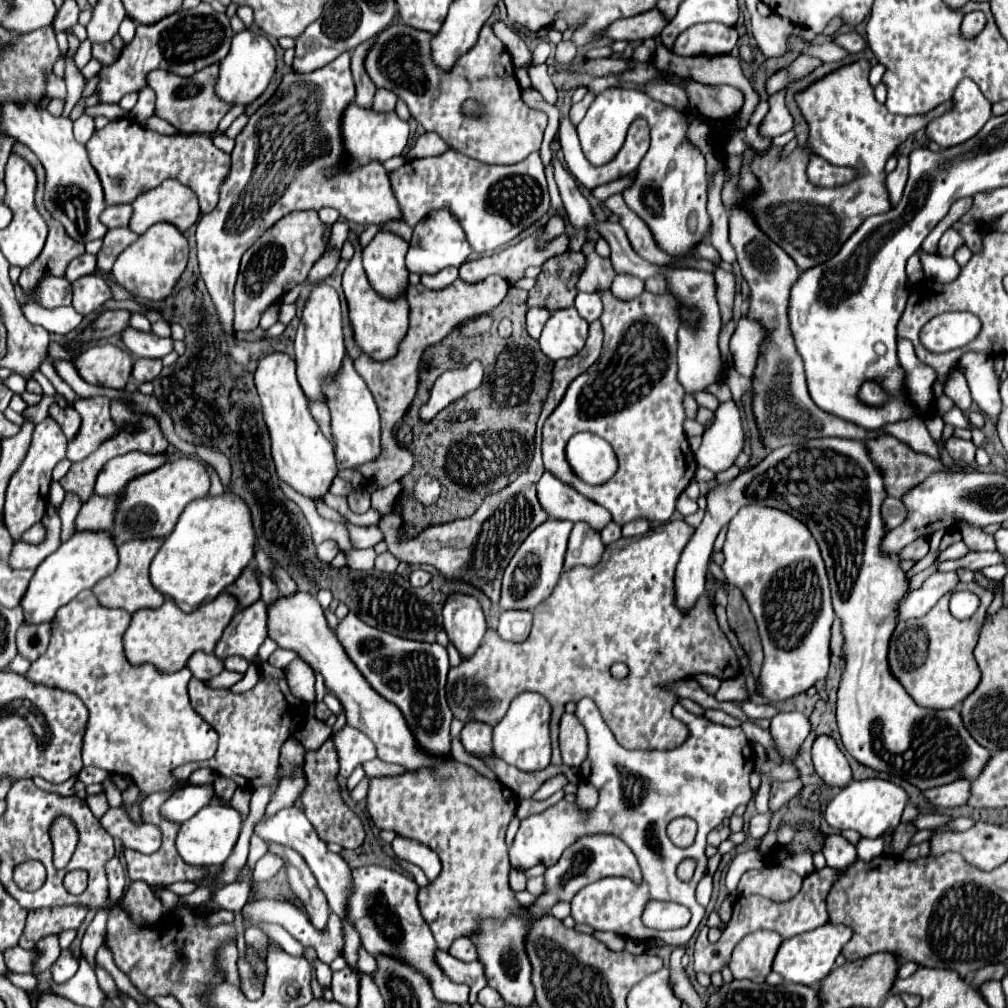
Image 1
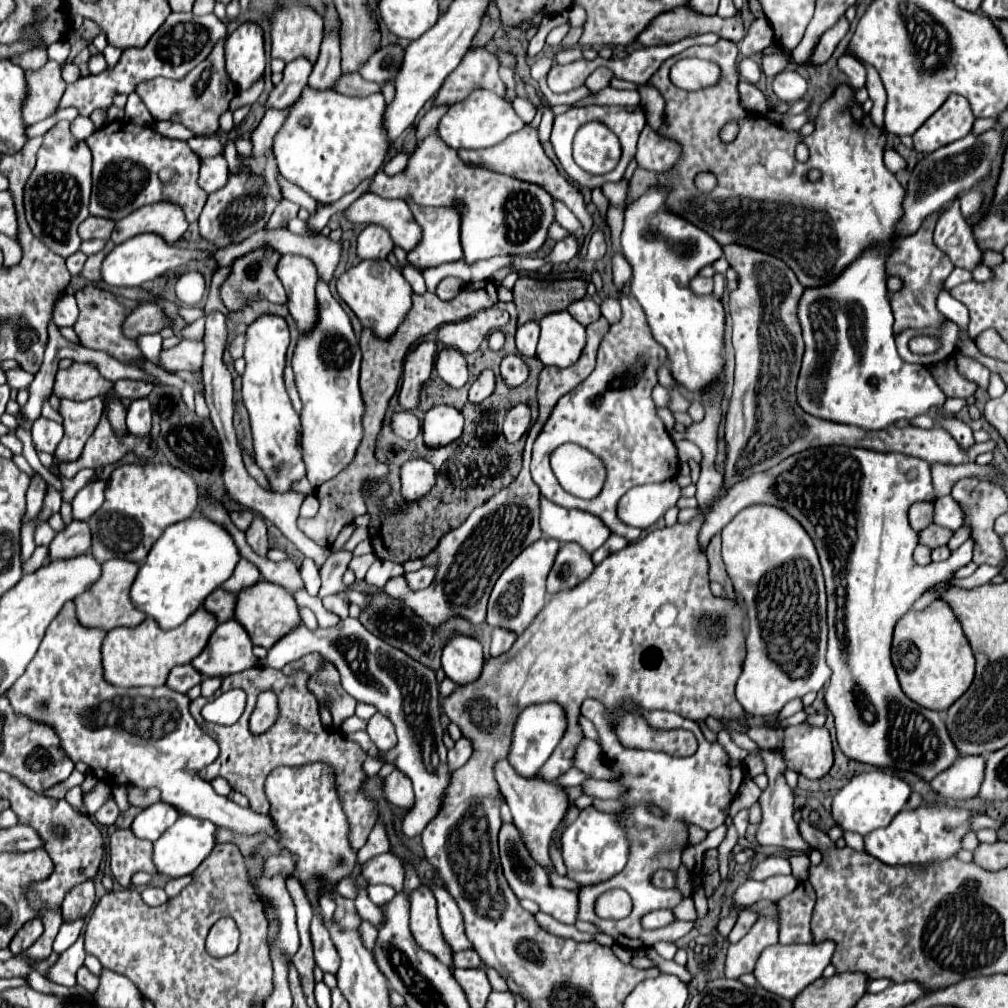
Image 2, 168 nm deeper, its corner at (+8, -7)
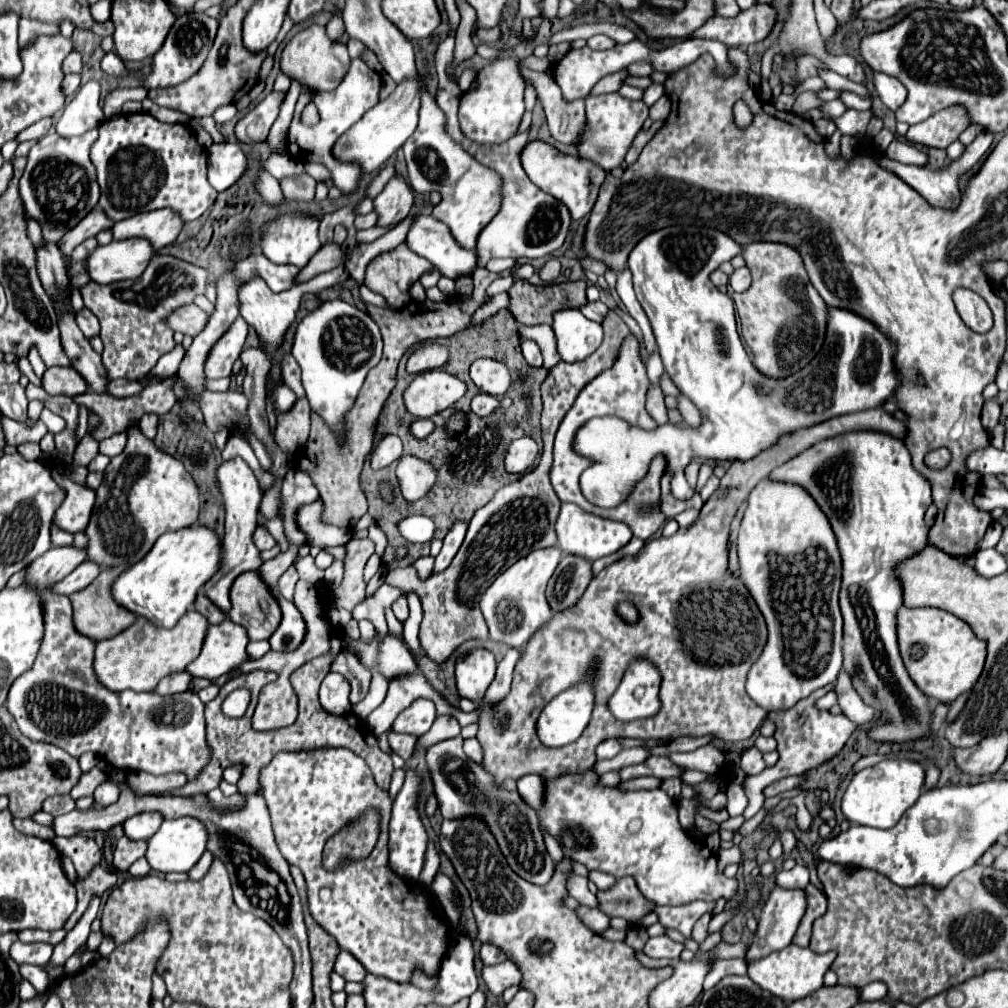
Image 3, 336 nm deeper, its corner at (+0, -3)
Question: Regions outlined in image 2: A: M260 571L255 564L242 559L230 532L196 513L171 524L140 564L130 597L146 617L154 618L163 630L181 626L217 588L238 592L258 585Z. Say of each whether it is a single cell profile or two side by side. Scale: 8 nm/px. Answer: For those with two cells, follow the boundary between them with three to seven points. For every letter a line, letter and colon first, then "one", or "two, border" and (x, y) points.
A: two, border (241, 558), (235, 565), (233, 572), (221, 584), (221, 587)

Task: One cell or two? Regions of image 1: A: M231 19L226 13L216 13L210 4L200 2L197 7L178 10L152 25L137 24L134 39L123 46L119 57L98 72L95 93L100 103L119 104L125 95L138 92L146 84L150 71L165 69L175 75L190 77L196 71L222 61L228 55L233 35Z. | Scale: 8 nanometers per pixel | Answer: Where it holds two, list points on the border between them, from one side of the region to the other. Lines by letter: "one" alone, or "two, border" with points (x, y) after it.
A: one

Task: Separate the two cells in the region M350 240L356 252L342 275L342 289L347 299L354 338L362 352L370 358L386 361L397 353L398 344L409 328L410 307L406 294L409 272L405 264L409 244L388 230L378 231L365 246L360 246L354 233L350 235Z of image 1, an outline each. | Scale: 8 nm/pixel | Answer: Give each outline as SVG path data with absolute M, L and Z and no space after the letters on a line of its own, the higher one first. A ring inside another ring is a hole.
M381 230L363 246L361 256L366 275L380 296L401 298L409 286L405 258L408 242L394 232Z
M350 235L353 244L354 257L350 259L344 274L342 275L342 289L347 299L349 308L349 321L353 326L354 338L362 352L368 354L376 361L386 361L398 351L398 344L404 339L409 328L410 307L407 302L407 294L401 294L401 298L387 299L380 296L371 286L362 261L362 248L356 235Z

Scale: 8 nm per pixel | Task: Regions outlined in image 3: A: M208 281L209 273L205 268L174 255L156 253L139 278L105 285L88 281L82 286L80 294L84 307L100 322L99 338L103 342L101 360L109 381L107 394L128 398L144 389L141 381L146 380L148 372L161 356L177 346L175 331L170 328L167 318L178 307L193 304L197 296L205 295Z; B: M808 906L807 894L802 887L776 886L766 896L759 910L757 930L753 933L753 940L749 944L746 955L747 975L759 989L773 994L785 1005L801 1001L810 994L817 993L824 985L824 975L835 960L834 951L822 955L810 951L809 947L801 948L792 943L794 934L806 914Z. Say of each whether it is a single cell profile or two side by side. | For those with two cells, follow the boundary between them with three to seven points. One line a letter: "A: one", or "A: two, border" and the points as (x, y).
A: two, border (109, 381), (117, 378), (140, 381)
B: two, border (791, 943), (782, 949), (775, 949), (747, 963)

